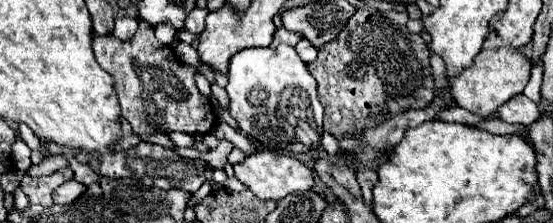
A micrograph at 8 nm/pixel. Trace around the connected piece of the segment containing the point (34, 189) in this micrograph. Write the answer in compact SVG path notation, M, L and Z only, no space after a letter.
M60 169L48 177L24 177L20 183L20 189L26 193L32 205L52 205L52 191L62 185L64 181L70 181L74 177L72 169Z

